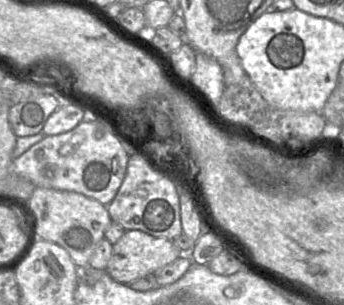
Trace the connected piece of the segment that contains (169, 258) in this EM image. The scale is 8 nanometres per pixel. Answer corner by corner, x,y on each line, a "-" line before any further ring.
127,230
113,245
106,272
113,280
129,285
148,274
154,274
181,255
181,251
172,240
164,237
154,237
140,230

